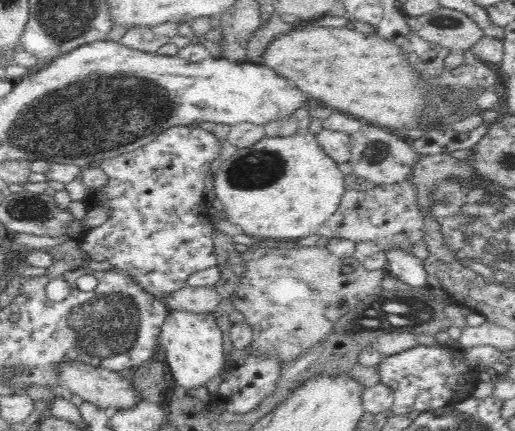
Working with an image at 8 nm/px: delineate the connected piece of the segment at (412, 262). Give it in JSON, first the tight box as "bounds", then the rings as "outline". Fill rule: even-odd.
{"bounds":[385,248,428,287],"outline":[[[397,248],[387,250],[385,253],[388,261],[388,274],[397,277],[402,287],[427,287],[428,273],[425,271],[423,260],[413,253]]]}

